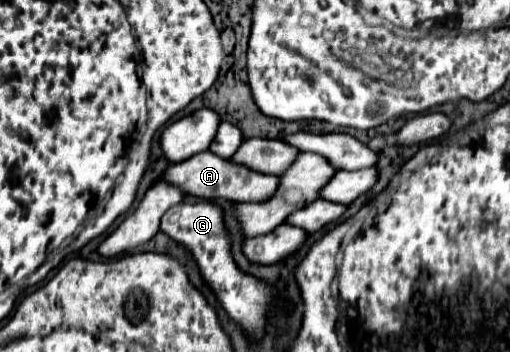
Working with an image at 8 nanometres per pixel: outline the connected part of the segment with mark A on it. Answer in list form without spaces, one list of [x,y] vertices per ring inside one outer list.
[[[199,152],[189,160],[183,160],[179,164],[173,164],[163,178],[175,186],[179,186],[185,194],[207,198],[207,200],[233,200],[233,202],[267,202],[275,196],[275,190],[279,188],[281,178],[275,174],[261,174],[255,172],[243,164],[235,164],[231,160],[225,160],[213,152]]]

